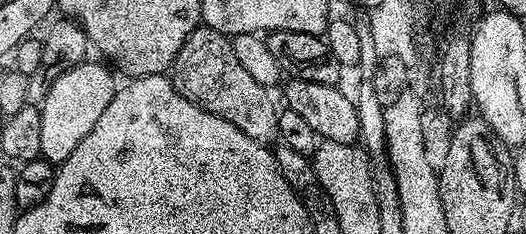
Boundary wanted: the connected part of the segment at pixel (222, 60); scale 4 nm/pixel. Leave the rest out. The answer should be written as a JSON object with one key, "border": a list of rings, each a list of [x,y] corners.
{"border":[[[204,25],[197,26],[187,37],[183,49],[179,49],[177,59],[171,68],[171,78],[175,89],[187,101],[197,103],[204,109],[231,121],[235,129],[247,133],[257,143],[272,144],[278,138],[278,105],[273,104],[270,88],[259,85],[243,70],[243,65],[233,52],[233,40],[228,35]]]}

